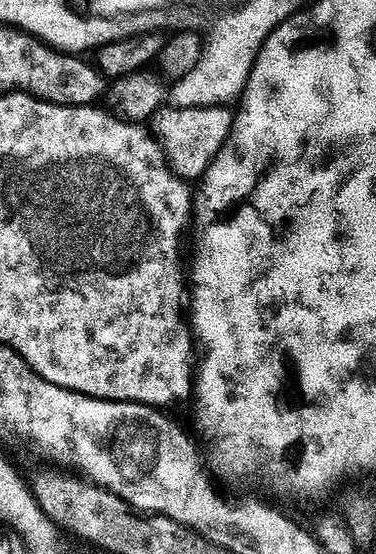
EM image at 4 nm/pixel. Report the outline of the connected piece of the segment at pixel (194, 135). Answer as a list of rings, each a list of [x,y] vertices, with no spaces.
[[[222,105],[205,106],[199,109],[176,109],[164,107],[154,116],[154,136],[163,147],[167,164],[178,177],[202,178],[208,167],[218,159],[224,145],[231,140],[231,129],[235,125],[235,113]]]

